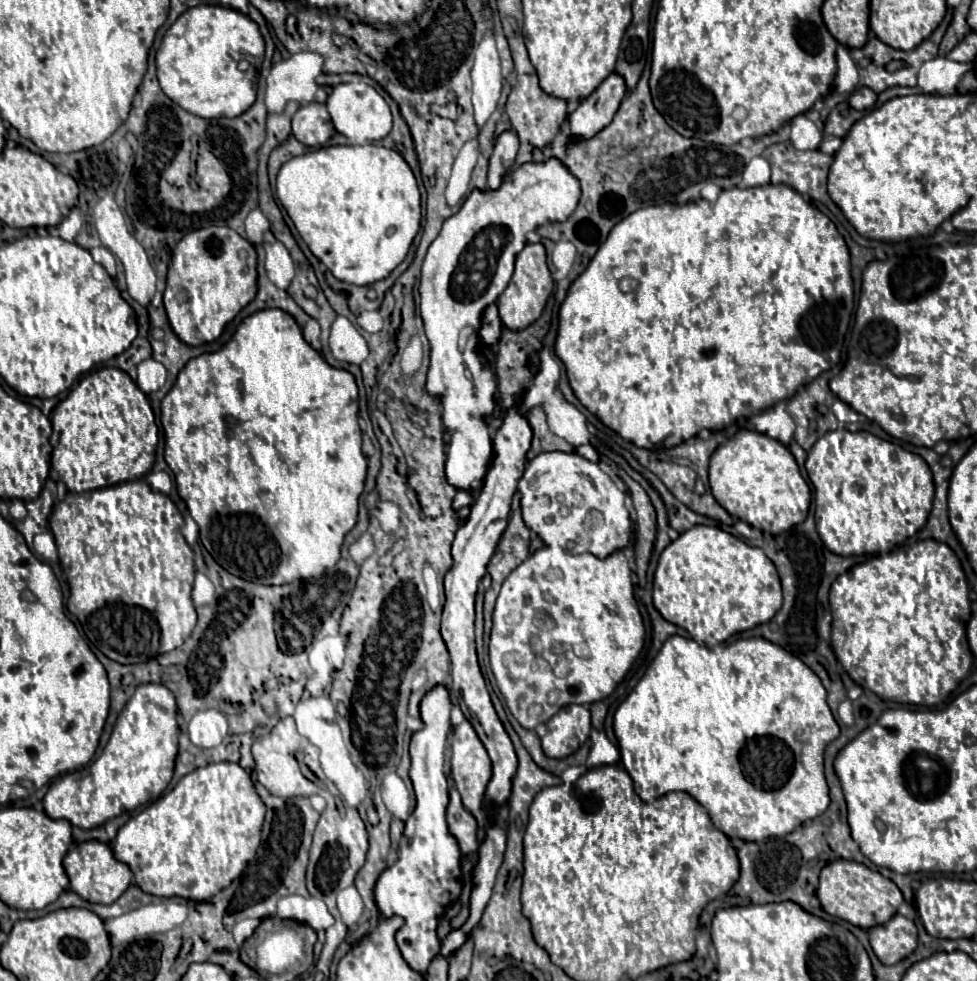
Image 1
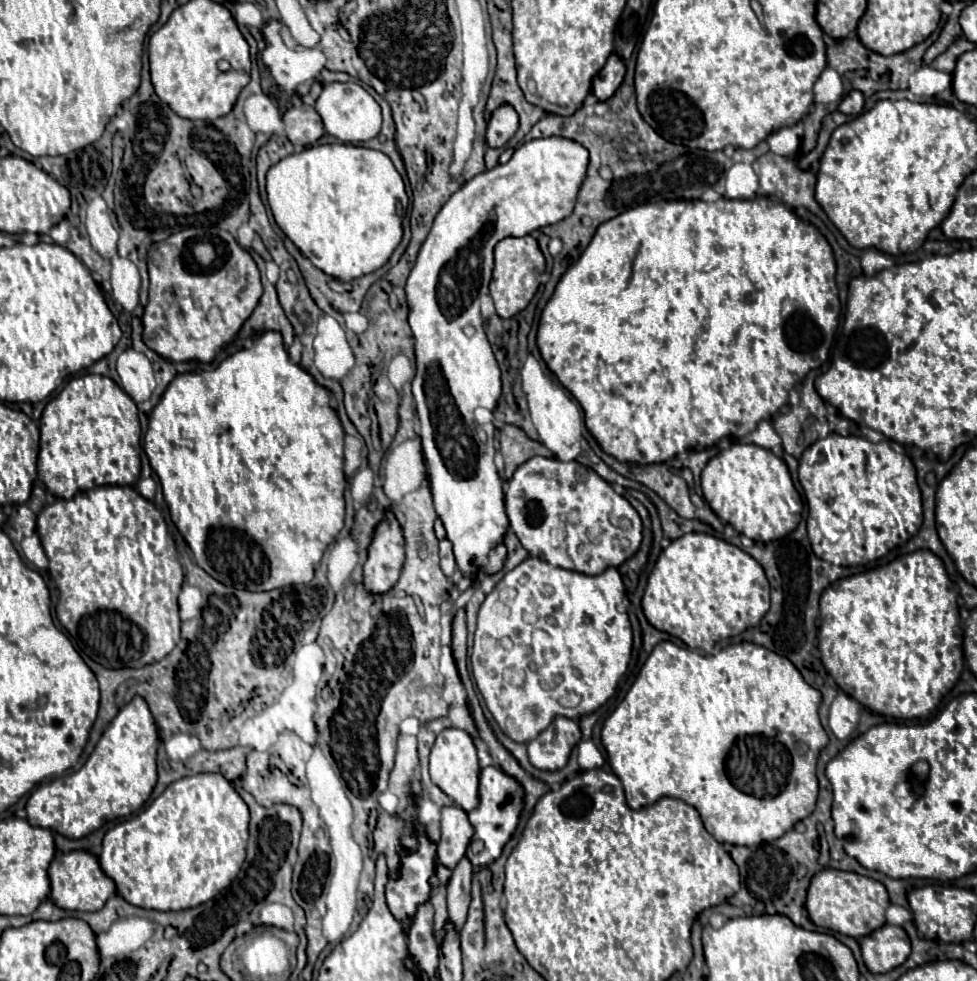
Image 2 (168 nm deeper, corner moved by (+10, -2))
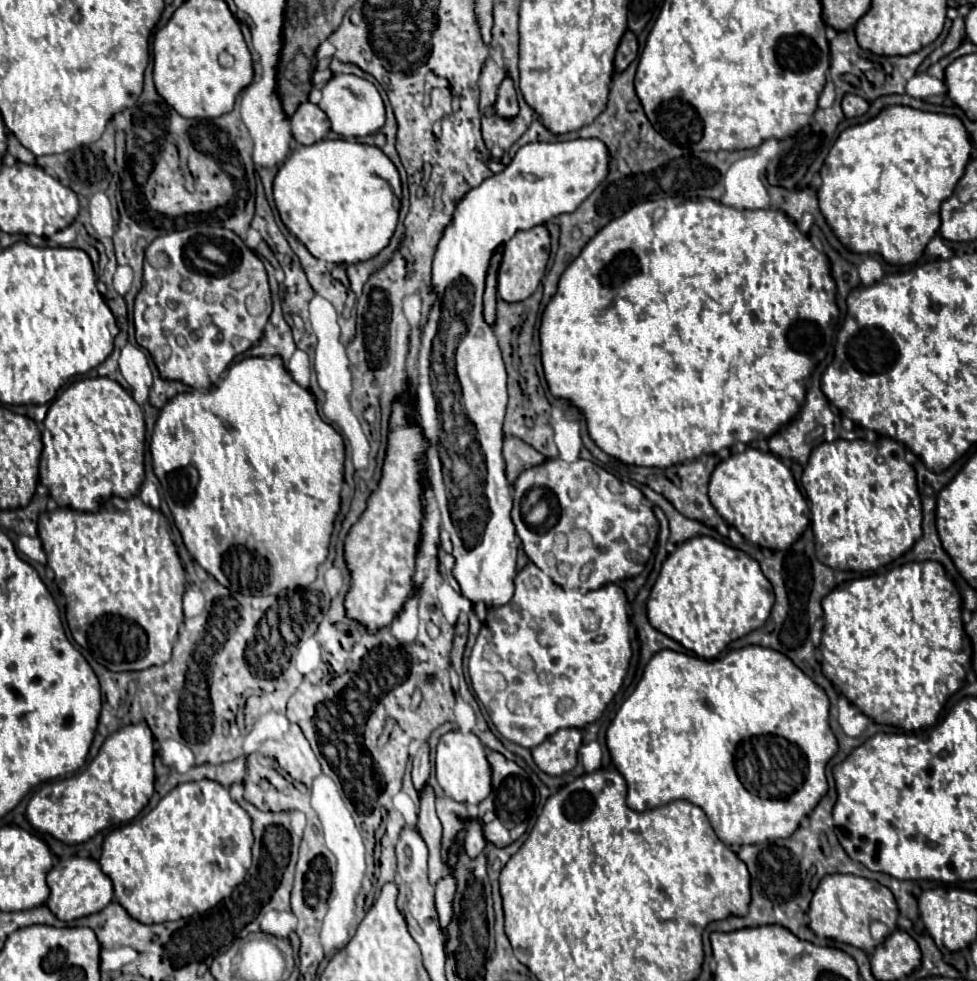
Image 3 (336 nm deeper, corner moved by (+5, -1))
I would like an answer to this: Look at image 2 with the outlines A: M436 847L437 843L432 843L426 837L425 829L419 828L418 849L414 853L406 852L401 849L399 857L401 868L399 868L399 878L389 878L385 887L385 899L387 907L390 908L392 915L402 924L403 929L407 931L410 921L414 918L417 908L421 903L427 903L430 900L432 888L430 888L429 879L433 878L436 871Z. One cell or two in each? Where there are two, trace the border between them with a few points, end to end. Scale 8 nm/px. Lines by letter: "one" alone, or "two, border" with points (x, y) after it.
A: one

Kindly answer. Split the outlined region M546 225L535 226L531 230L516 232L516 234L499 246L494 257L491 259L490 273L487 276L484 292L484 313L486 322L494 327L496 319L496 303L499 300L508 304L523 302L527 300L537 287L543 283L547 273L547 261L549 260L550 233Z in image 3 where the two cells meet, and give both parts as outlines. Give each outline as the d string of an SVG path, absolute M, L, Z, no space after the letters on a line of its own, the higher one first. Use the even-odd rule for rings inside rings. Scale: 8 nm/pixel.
M546 225L535 226L531 230L516 232L516 234L505 242L502 247L502 259L497 269L497 292L499 300L508 304L523 302L527 300L537 287L543 283L547 273L547 261L549 260L550 233Z
M499 246L494 257L491 259L490 273L487 276L486 288L484 292L484 313L486 322L494 327L496 319L496 303L499 301L497 292L497 269L502 259L502 246Z

